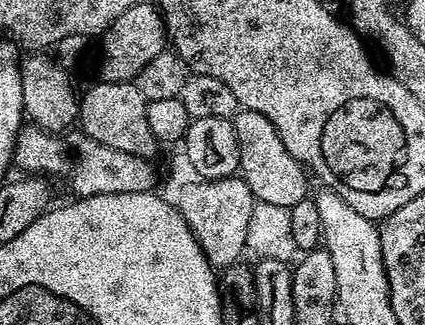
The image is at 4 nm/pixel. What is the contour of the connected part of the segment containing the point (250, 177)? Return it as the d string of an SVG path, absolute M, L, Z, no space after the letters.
M240 109L234 119L237 148L239 149L238 173L249 184L253 196L265 204L277 204L291 207L297 200L308 197L308 171L285 148L273 120L261 112Z

